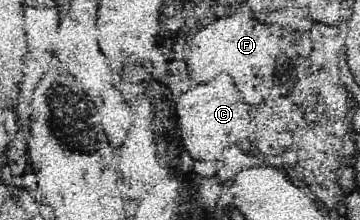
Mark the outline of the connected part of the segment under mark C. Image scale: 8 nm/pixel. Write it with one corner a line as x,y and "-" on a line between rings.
220,74
214,82
208,84
192,84
190,90
178,98
176,112
184,146
194,158
216,162
220,160
226,142
240,144
250,134
246,104
238,98
236,84
228,74

